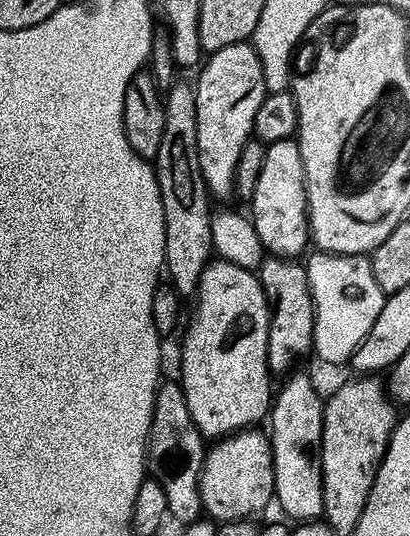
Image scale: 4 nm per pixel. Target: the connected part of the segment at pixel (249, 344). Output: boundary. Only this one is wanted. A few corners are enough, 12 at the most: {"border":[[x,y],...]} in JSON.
{"border":[[212,260],[177,381],[207,440],[268,417],[271,312],[258,277]]}

